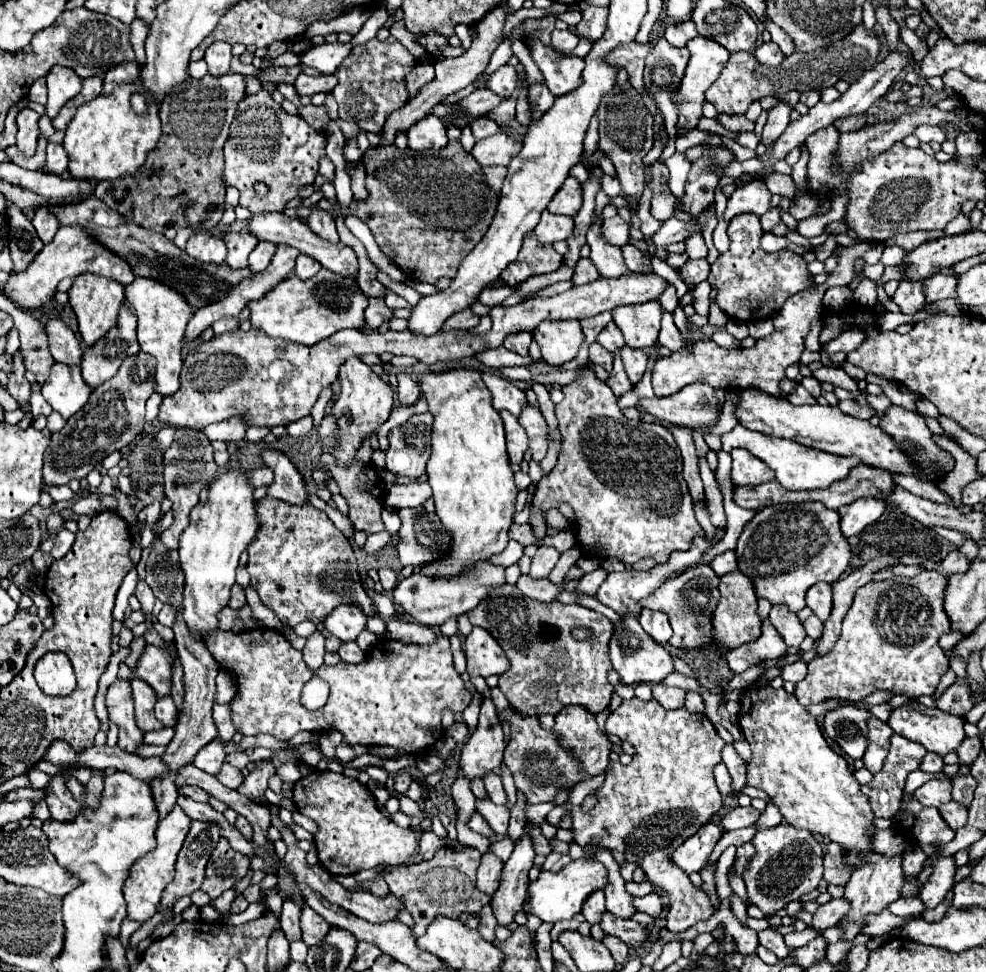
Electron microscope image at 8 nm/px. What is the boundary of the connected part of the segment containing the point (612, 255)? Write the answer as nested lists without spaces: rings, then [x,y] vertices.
[[[594,217],[594,225],[588,231],[588,245],[592,249],[590,261],[598,269],[600,277],[608,277],[608,279],[612,279],[612,277],[624,277],[624,275],[630,273],[630,269],[624,265],[620,247],[614,247],[614,245],[606,243],[600,237],[600,231],[598,231],[600,223],[602,223],[602,219]]]

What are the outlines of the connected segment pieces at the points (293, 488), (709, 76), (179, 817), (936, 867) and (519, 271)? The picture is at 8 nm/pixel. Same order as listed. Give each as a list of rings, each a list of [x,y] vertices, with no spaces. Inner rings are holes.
[[[266,449],[262,451],[260,457],[262,457],[262,463],[274,473],[274,481],[268,485],[266,495],[286,499],[290,505],[306,505],[308,489],[302,473],[296,469],[290,457],[276,449]]]
[[[694,37],[688,41],[688,51],[690,51],[690,63],[686,67],[686,75],[682,79],[682,85],[674,97],[674,101],[680,105],[680,115],[678,115],[678,127],[694,129],[698,123],[698,117],[702,115],[702,103],[704,103],[704,91],[716,81],[716,77],[722,73],[724,65],[728,63],[730,53],[722,47],[716,45],[716,41],[708,41],[706,37]]]
[[[176,805],[160,823],[156,829],[156,841],[158,847],[154,851],[150,851],[148,855],[144,855],[142,859],[138,859],[132,867],[130,867],[130,875],[124,883],[124,899],[128,903],[128,919],[144,923],[148,921],[152,915],[158,913],[158,905],[162,899],[162,893],[166,889],[166,885],[172,881],[174,877],[174,863],[178,857],[178,851],[184,843],[184,837],[188,833],[188,823],[190,819],[184,815],[184,811],[180,809],[180,805]]]
[[[930,845],[930,847],[932,847],[932,855],[928,855],[928,859],[932,861],[930,863],[932,875],[928,877],[928,881],[920,889],[920,899],[928,909],[934,909],[954,885],[956,861],[952,855],[942,857],[940,845]]]
[[[528,235],[524,241],[526,243],[522,243],[516,261],[510,263],[500,275],[508,285],[518,285],[532,275],[552,273],[562,265],[562,255],[558,255],[552,245],[538,243],[536,235]]]

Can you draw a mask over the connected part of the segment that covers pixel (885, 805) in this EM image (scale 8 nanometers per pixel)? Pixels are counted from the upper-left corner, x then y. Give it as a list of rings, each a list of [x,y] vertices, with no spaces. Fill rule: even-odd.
[[[892,735],[892,747],[886,757],[884,769],[874,775],[874,779],[862,785],[862,793],[870,797],[870,805],[876,817],[894,817],[900,809],[902,789],[908,773],[920,769],[920,761],[926,755],[920,743],[908,741],[906,737]]]

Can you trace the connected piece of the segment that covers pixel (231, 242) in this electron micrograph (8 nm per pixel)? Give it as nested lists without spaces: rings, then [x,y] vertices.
[[[244,229],[244,231],[228,231],[224,235],[224,243],[228,247],[226,263],[232,269],[244,269],[244,267],[248,267],[248,255],[256,247],[258,239]]]

